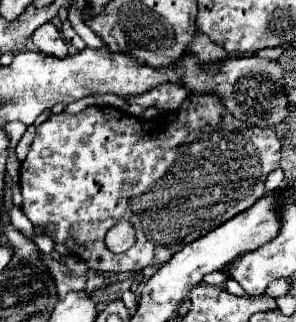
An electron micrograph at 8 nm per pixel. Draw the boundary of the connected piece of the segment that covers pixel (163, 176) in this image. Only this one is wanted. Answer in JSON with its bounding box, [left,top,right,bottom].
[19,93,279,273]

